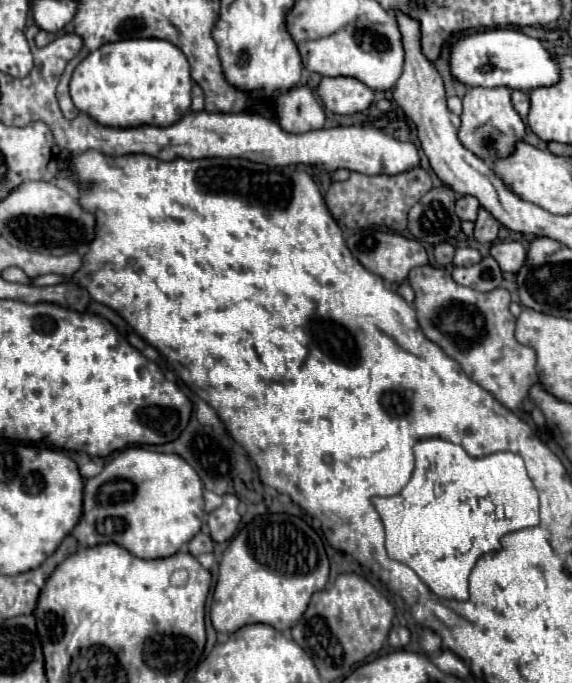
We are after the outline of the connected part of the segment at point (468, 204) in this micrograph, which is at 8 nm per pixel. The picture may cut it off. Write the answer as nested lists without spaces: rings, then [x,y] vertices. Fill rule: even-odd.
[[[465,195],[465,197],[461,197],[461,199],[457,201],[455,213],[457,213],[457,217],[459,217],[461,221],[475,221],[477,211],[479,211],[479,201],[477,201],[475,197]]]

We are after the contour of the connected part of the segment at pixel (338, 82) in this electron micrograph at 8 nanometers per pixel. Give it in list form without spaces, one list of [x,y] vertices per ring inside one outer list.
[[[323,77],[319,83],[319,97],[323,105],[339,115],[365,111],[375,97],[375,91],[355,77]]]

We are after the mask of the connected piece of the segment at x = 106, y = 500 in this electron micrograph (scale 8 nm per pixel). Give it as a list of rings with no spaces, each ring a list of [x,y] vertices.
[[[129,447],[109,461],[97,477],[85,481],[83,517],[71,535],[79,547],[117,543],[137,557],[159,559],[177,553],[197,535],[201,517],[203,483],[187,461],[179,455]]]

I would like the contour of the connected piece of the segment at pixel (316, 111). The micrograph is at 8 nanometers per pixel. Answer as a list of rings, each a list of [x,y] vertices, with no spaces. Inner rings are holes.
[[[293,87],[279,95],[273,115],[287,133],[305,133],[325,127],[325,109],[311,87]]]

